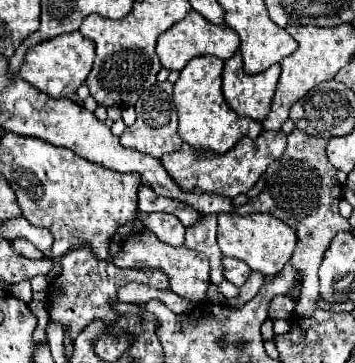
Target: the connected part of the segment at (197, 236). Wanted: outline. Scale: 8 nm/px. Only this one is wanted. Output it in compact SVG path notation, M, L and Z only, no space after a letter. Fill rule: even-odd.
M200 215L194 225L186 227L186 241L184 245L188 249L200 251L208 255L210 259L210 281L212 283L222 283L224 273L222 273L222 251L218 249L216 243L216 215Z

